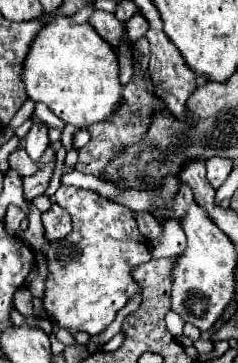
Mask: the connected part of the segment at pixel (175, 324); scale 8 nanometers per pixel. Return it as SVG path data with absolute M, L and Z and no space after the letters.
M169 310L167 316L165 316L165 324L167 324L167 330L169 330L175 338L183 334L183 326L185 326L185 322L183 322L183 318L181 318L177 312Z

